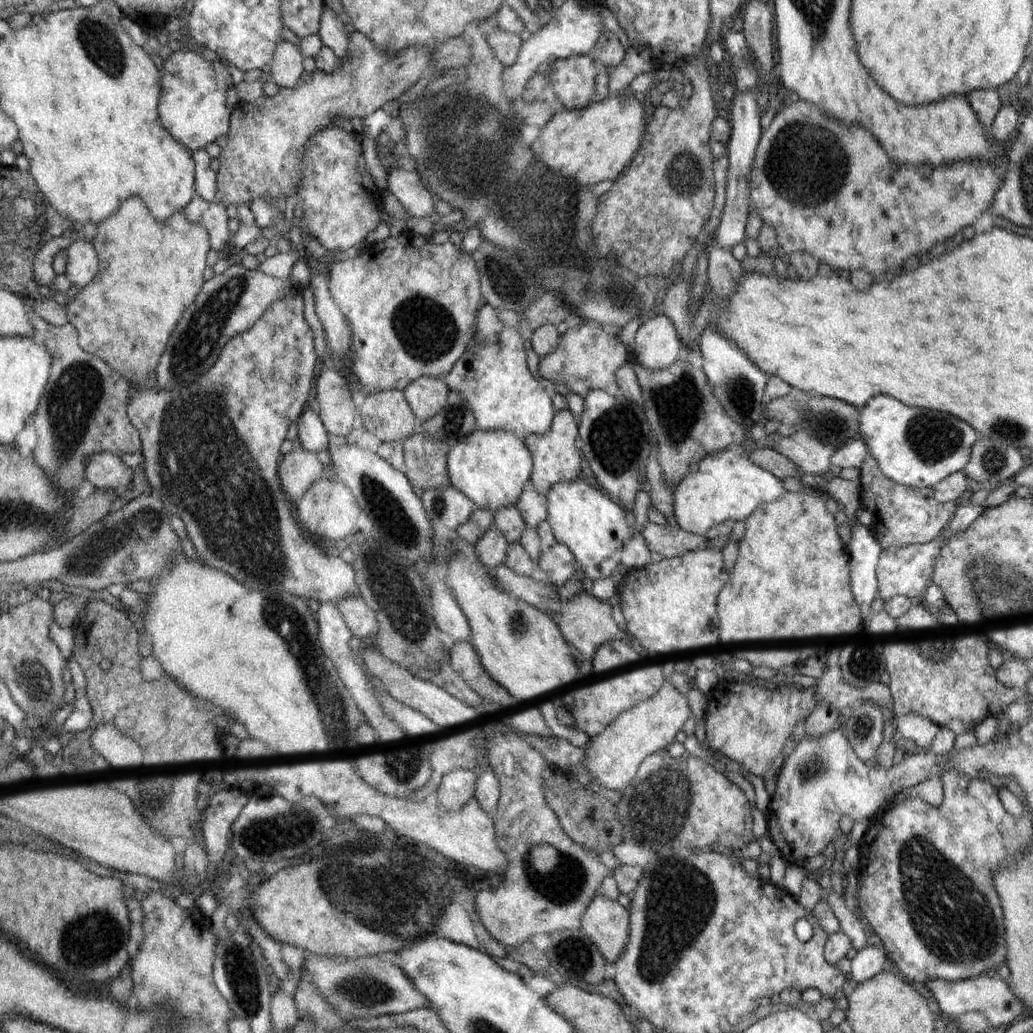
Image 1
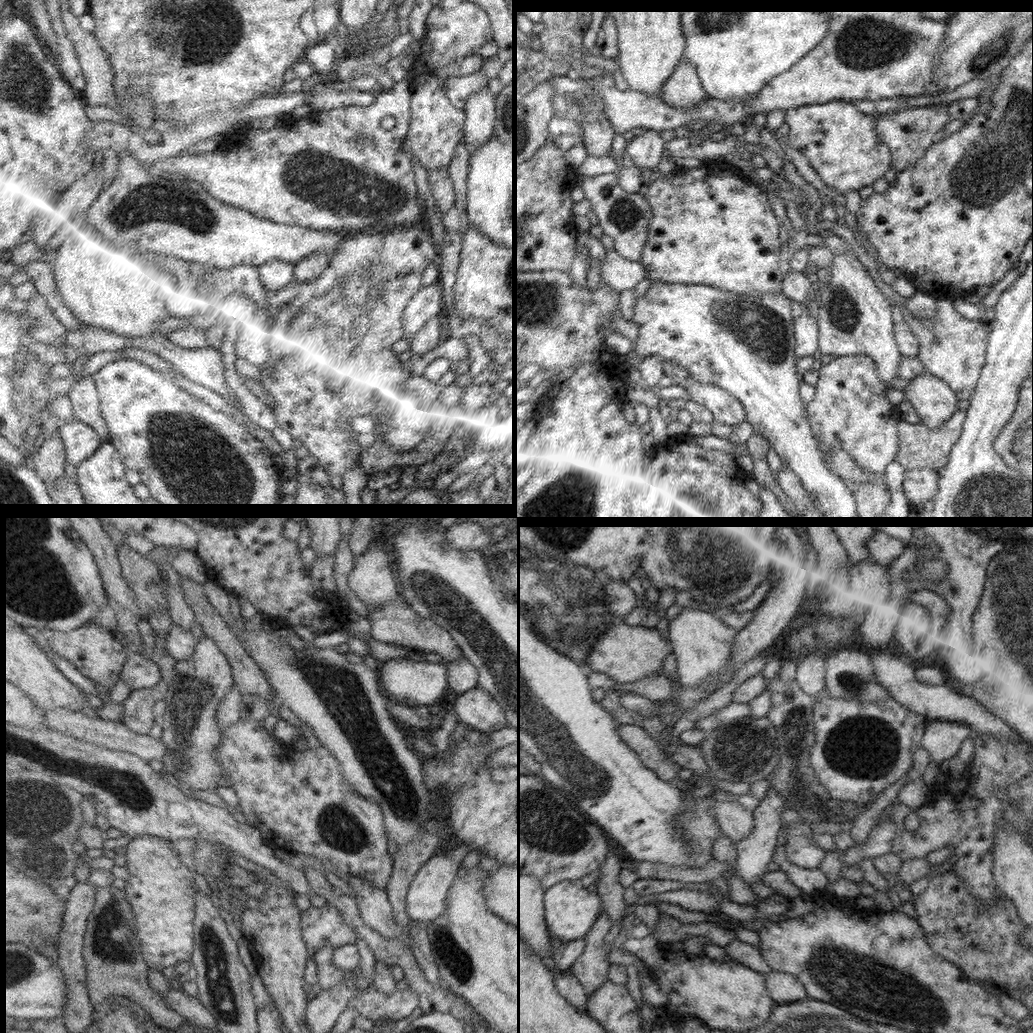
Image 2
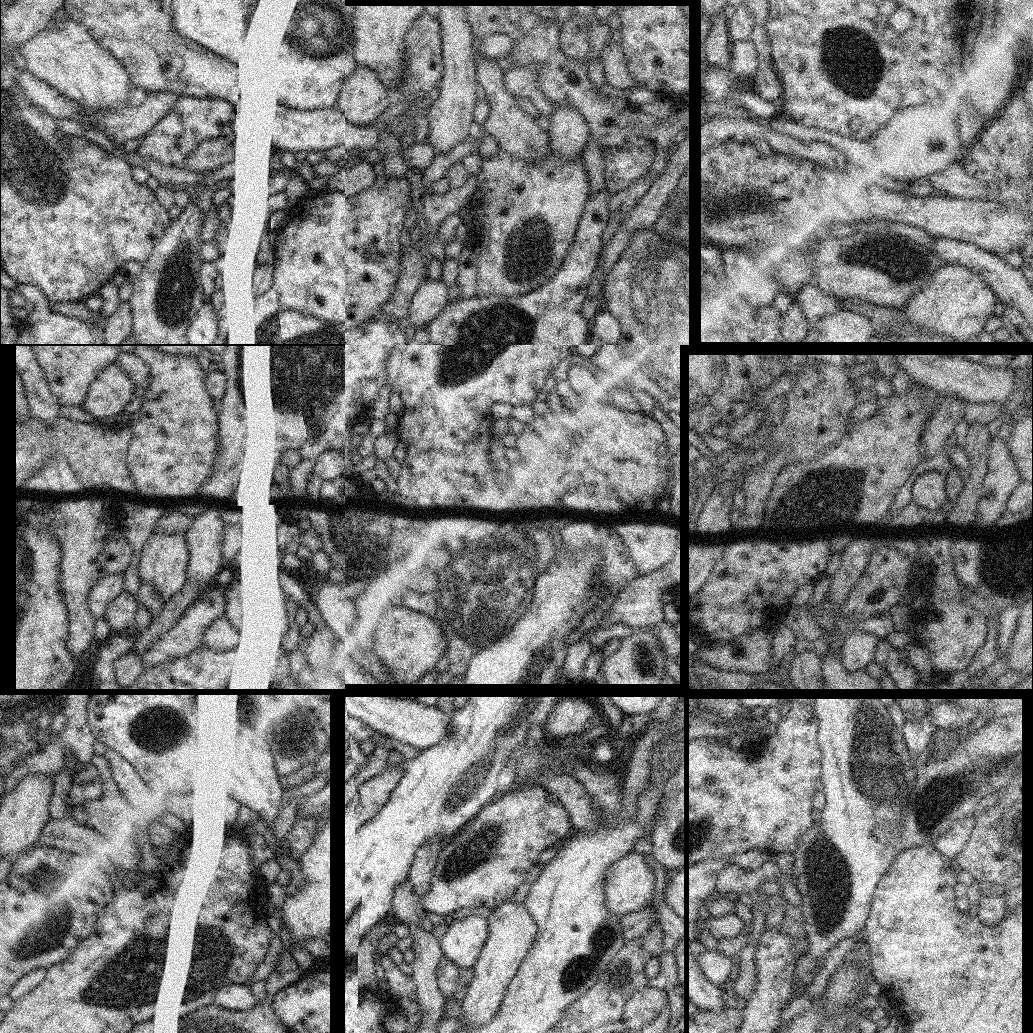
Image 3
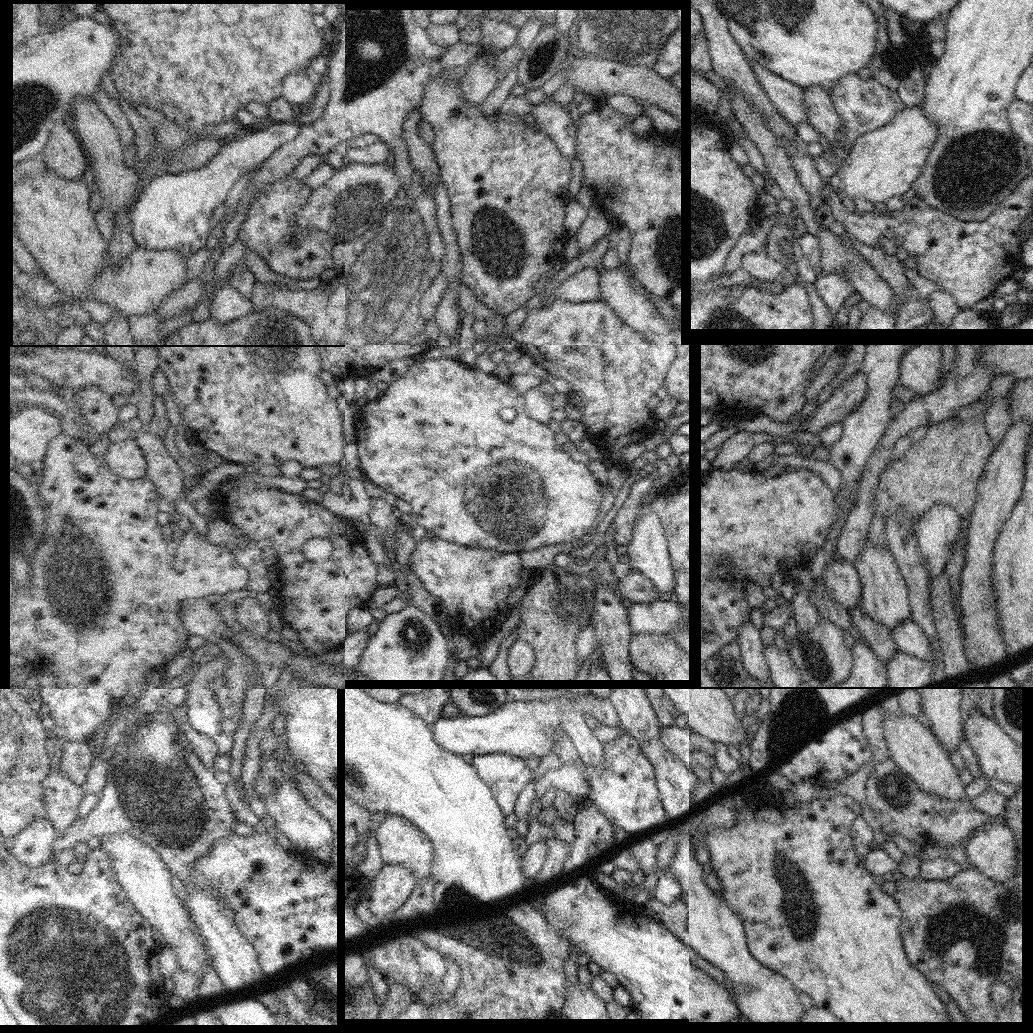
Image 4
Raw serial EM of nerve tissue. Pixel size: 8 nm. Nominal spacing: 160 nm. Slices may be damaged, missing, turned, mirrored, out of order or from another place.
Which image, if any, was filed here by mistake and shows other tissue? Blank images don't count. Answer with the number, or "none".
1

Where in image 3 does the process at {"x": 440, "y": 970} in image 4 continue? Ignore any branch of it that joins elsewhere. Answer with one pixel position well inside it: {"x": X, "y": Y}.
{"x": 645, "y": 1005}

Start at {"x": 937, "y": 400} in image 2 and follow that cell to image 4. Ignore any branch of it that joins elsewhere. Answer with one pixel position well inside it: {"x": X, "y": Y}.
{"x": 920, "y": 370}

